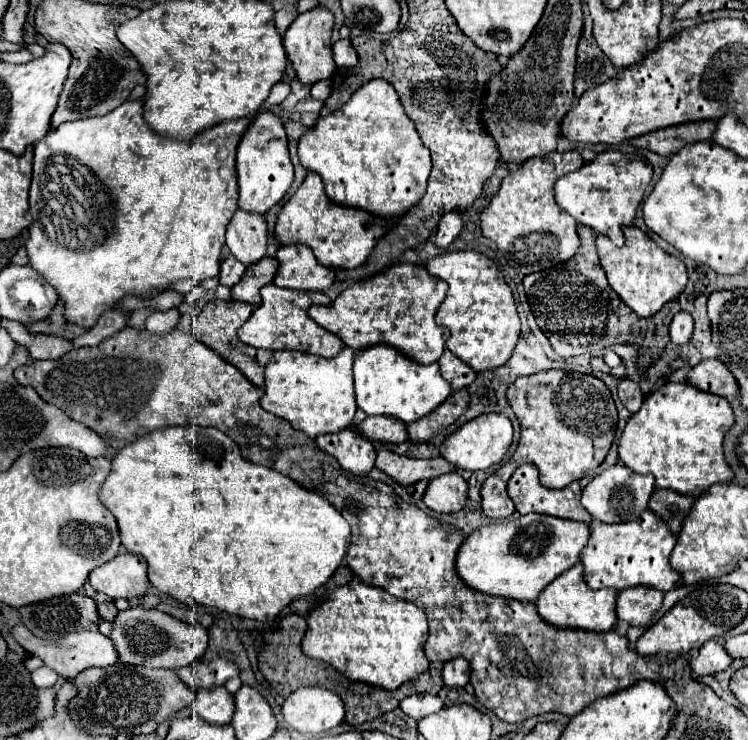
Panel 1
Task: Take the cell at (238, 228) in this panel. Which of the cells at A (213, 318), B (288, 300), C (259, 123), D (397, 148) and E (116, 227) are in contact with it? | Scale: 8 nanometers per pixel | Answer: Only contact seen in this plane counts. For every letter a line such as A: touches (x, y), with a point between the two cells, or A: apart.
A: apart
B: apart
C: touches (251, 213)
D: apart
E: touches (228, 226)

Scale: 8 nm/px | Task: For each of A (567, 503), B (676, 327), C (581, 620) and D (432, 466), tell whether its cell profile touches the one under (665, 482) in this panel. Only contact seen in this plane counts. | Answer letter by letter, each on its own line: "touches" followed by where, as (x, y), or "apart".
A: apart
B: apart
C: apart
D: apart

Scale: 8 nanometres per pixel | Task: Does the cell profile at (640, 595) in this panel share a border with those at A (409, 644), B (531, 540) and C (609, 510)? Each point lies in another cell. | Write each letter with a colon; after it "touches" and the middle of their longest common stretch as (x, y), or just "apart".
A: apart
B: apart
C: apart

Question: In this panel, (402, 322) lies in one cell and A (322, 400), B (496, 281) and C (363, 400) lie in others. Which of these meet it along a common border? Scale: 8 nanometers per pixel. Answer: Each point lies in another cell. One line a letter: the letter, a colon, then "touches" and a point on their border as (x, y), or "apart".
A: touches (350, 348)
B: touches (440, 304)
C: touches (398, 351)

